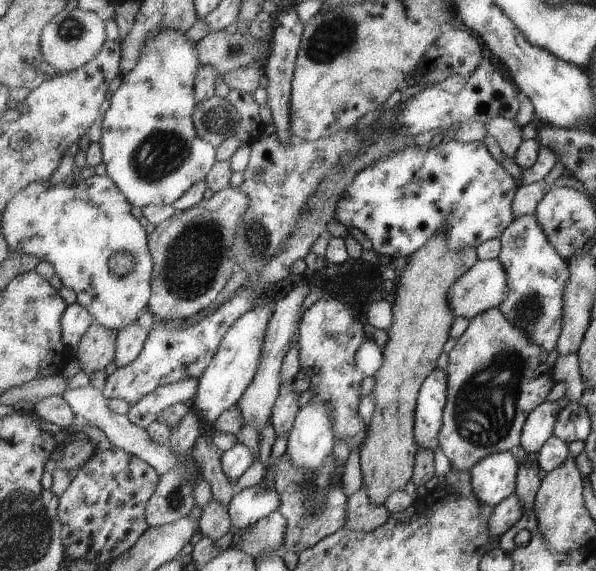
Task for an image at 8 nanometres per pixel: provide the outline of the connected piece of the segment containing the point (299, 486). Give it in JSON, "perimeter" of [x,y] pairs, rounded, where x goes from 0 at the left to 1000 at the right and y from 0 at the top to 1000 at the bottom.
{"perimeter":[[[478,792],[460,814],[460,855],[471,865],[473,881],[468,888],[482,909],[482,935],[478,935],[477,960],[497,972],[505,970],[510,963],[532,956],[539,946],[562,935],[567,928],[579,923],[582,911],[584,876],[572,855],[572,842],[555,851],[562,834],[576,834],[582,813],[577,809],[572,816],[562,799],[554,799],[545,806],[539,823],[512,823],[498,820],[488,802]]]}

